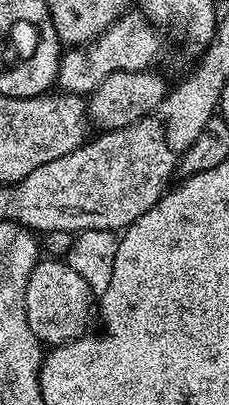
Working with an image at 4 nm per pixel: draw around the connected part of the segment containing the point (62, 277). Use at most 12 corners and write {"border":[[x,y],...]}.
{"border":[[38,261],[27,324],[46,347],[90,329],[87,281],[68,261]]}

